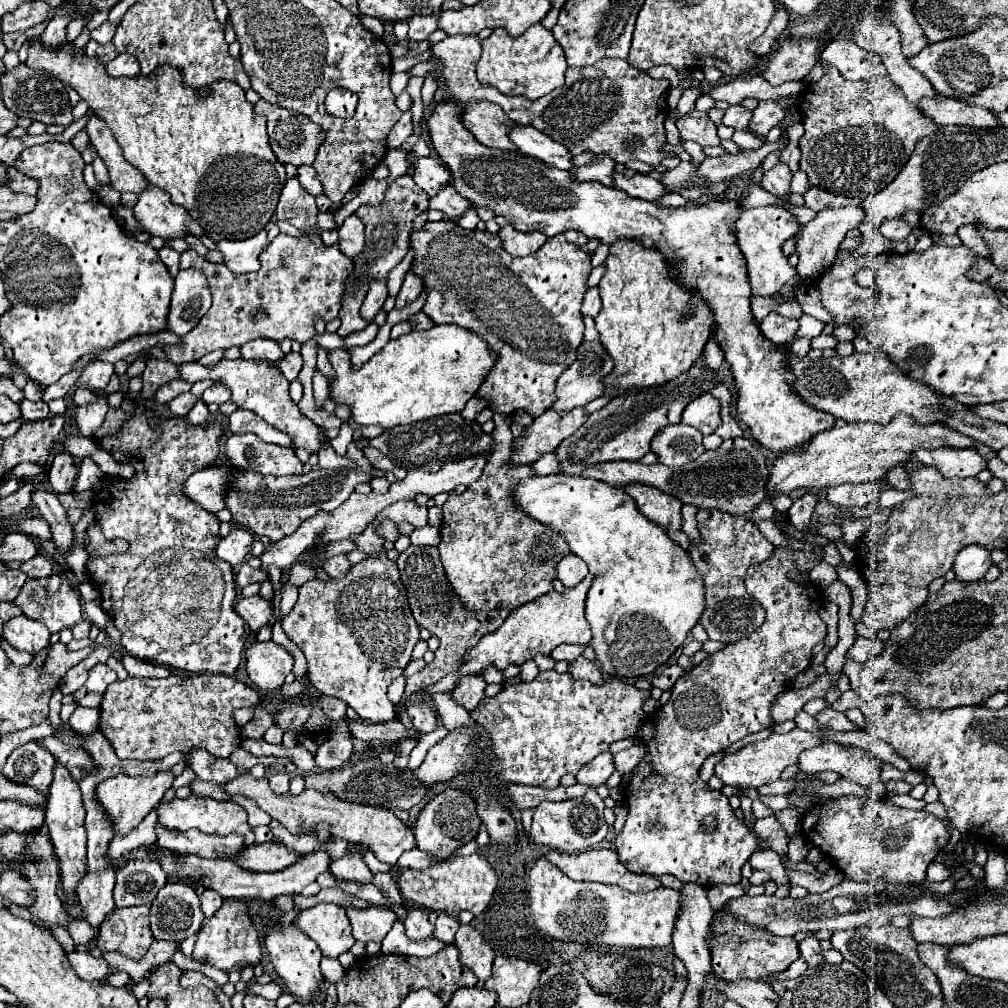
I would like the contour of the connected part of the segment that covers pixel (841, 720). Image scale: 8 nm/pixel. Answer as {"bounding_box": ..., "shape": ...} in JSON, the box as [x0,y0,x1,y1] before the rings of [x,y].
{"bounding_box":[816,706,858,732],"shape":[[[830,706],[824,708],[818,716],[816,716],[820,728],[828,728],[828,730],[834,730],[834,732],[848,732],[848,730],[858,730],[858,726],[854,722],[850,722],[846,718],[844,712],[838,712],[838,710],[832,710]]]}

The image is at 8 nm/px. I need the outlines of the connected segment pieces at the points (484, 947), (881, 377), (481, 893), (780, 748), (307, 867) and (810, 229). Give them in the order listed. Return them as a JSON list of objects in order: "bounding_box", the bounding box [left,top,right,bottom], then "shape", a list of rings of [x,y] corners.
[{"bounding_box":[454,926,494,982],"shape":[[[460,926],[454,944],[460,950],[460,962],[468,966],[482,982],[488,980],[494,962],[494,950],[482,938],[482,934],[472,926]]]},{"bounding_box":[784,346,940,424],"shape":[[[784,346],[788,352],[788,368],[796,376],[790,388],[812,408],[824,410],[842,418],[846,422],[876,422],[886,424],[894,414],[904,412],[914,418],[916,424],[932,424],[940,418],[936,410],[938,396],[926,384],[906,376],[894,362],[886,358],[884,352],[872,350],[868,354],[854,352],[852,356],[832,356],[824,360],[810,360],[808,356],[796,356],[790,346]]]},{"bounding_box":[398,854,498,916],"shape":[[[482,854],[454,856],[426,870],[404,870],[398,876],[398,888],[406,900],[412,900],[414,904],[422,908],[448,912],[448,914],[470,910],[474,916],[478,916],[490,904],[496,884],[498,884],[496,870],[490,866],[490,862]]]},{"bounding_box":[714,728,826,788],"shape":[[[794,728],[792,732],[786,734],[778,734],[774,732],[770,738],[766,740],[758,740],[752,742],[748,746],[744,746],[742,750],[734,752],[734,754],[726,754],[714,768],[714,774],[724,782],[724,784],[732,784],[732,786],[740,786],[740,788],[760,788],[766,782],[774,782],[780,778],[782,770],[786,766],[792,766],[798,762],[798,754],[802,750],[814,748],[818,744],[826,742],[824,736],[820,734],[812,734],[812,732],[804,732],[800,728]]]},{"bounding_box":[174,848,330,900],"shape":[[[324,848],[316,852],[308,852],[304,858],[300,858],[298,864],[290,866],[288,870],[282,872],[252,872],[252,870],[242,870],[242,866],[230,862],[230,860],[206,860],[194,854],[184,854],[178,856],[178,874],[174,874],[176,880],[182,882],[196,882],[202,884],[208,890],[216,890],[222,898],[262,898],[262,900],[272,900],[280,894],[300,894],[304,886],[314,882],[324,870],[328,870],[330,856],[324,852]]]},{"bounding_box":[796,206,864,280],"shape":[[[846,206],[846,208],[828,208],[816,214],[814,220],[808,224],[802,224],[796,238],[796,254],[800,258],[800,278],[802,280],[814,280],[828,270],[838,254],[838,244],[844,240],[846,232],[852,228],[858,228],[858,224],[864,220],[864,208],[862,206]]]}]

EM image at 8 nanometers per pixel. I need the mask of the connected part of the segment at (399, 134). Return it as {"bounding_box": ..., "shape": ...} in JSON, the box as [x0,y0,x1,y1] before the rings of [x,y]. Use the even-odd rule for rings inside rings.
{"bounding_box":[388,110,412,148],"shape":[[[408,110],[408,112],[402,114],[398,124],[392,128],[392,132],[388,136],[388,146],[390,148],[400,148],[410,134],[412,134],[412,112]]]}

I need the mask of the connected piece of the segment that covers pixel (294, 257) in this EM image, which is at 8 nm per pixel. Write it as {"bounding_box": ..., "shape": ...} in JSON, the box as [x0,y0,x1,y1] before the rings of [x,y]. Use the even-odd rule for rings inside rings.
{"bounding_box":[164,234,354,364],"shape":[[[280,234],[260,256],[262,268],[250,274],[234,274],[222,264],[214,264],[198,256],[196,250],[182,254],[180,268],[198,268],[206,274],[212,290],[212,308],[182,340],[184,346],[166,346],[164,352],[174,364],[200,360],[212,350],[226,350],[244,346],[254,338],[270,338],[282,342],[284,338],[298,340],[300,344],[316,336],[312,316],[318,314],[326,322],[338,316],[342,308],[342,282],[354,270],[352,260],[346,258],[338,246],[324,246],[320,236],[308,234],[294,238]]]}

